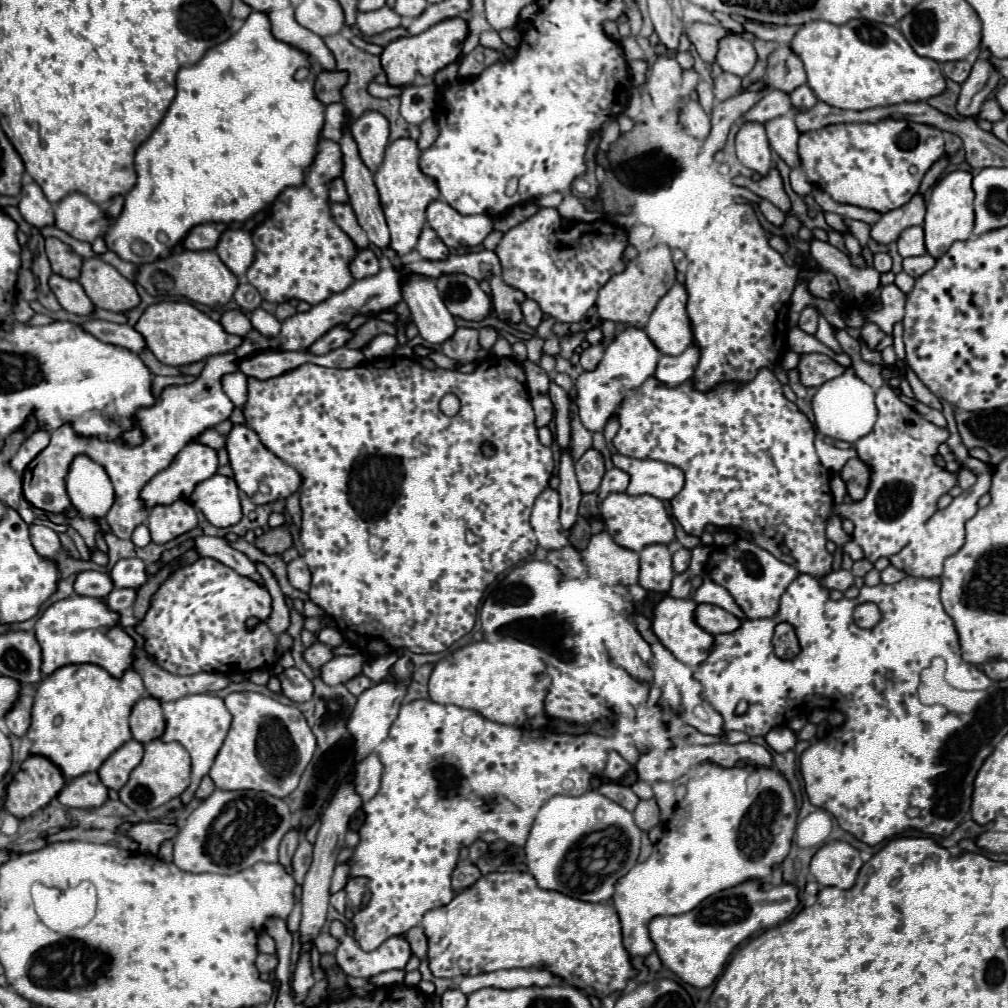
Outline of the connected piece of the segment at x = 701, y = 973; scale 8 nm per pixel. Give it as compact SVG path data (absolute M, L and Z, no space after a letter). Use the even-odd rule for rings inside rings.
M745 880L733 888L721 890L719 894L703 900L695 910L679 916L657 916L649 922L649 934L655 942L655 950L665 968L673 970L683 982L695 988L707 988L713 980L721 974L725 962L728 961L733 951L749 936L753 936L759 928L771 928L793 914L799 906L799 890L795 884L783 882L781 886L773 886L771 890L763 890L759 880Z

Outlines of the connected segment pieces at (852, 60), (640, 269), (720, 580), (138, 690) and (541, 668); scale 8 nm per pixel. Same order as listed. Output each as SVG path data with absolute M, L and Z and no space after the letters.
M823 20L809 22L789 42L793 54L803 62L807 86L813 94L841 110L869 110L901 102L919 102L945 90L945 78L935 60L915 56L895 26L865 20L849 20L843 26Z
M659 244L647 252L641 252L631 260L621 274L615 274L601 290L597 298L597 314L601 320L621 322L633 328L645 328L651 312L657 302L671 290L675 284L675 266L671 260L671 250L665 244Z
M737 540L723 550L715 550L707 560L707 574L713 582L727 588L747 618L769 618L779 610L779 598L785 588L799 576L795 566L789 566L767 550L755 546L749 540Z
M69 664L43 678L33 704L33 720L27 738L33 742L29 754L51 760L67 780L87 772L97 772L103 760L131 740L129 712L133 704L147 696L141 676L127 670L123 678L111 678L95 664Z
M521 640L467 644L441 658L429 678L429 698L433 702L475 710L491 722L509 726L523 726L529 718L543 712L547 690L549 680L541 650Z

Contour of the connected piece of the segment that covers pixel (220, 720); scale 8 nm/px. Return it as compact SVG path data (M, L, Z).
M193 694L193 696L183 696L179 700L171 700L171 702L163 702L163 712L165 712L165 732L161 736L163 742L179 742L183 744L183 748L191 754L193 760L193 768L191 768L191 784L189 788L181 794L181 804L191 802L201 778L209 772L225 736L231 724L231 714L225 708L223 700L217 696L209 696L209 694Z

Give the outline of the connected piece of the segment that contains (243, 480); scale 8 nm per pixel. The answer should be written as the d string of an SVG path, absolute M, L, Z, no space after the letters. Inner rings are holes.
M237 424L231 428L231 432L225 436L225 450L229 454L229 466L233 470L233 478L237 482L237 486L255 502L255 504L269 504L275 500L285 500L287 496L291 496L293 492L299 490L301 486L301 476L299 472L285 464L283 460L279 460L275 454L271 454L259 440L257 432L251 430L245 424ZM267 484L269 486L269 494L261 494L259 486Z

